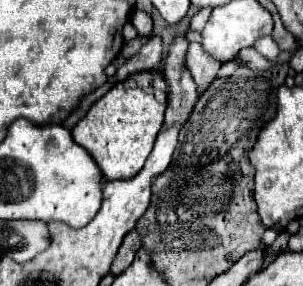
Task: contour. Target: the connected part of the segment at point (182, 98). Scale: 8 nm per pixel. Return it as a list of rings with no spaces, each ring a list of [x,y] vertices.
[[[179,34],[169,46],[165,58],[165,80],[171,88],[169,106],[165,112],[165,126],[183,124],[197,102],[197,84],[193,84],[193,76],[189,76],[189,68],[185,68],[185,48],[189,48],[189,40],[185,34]]]

